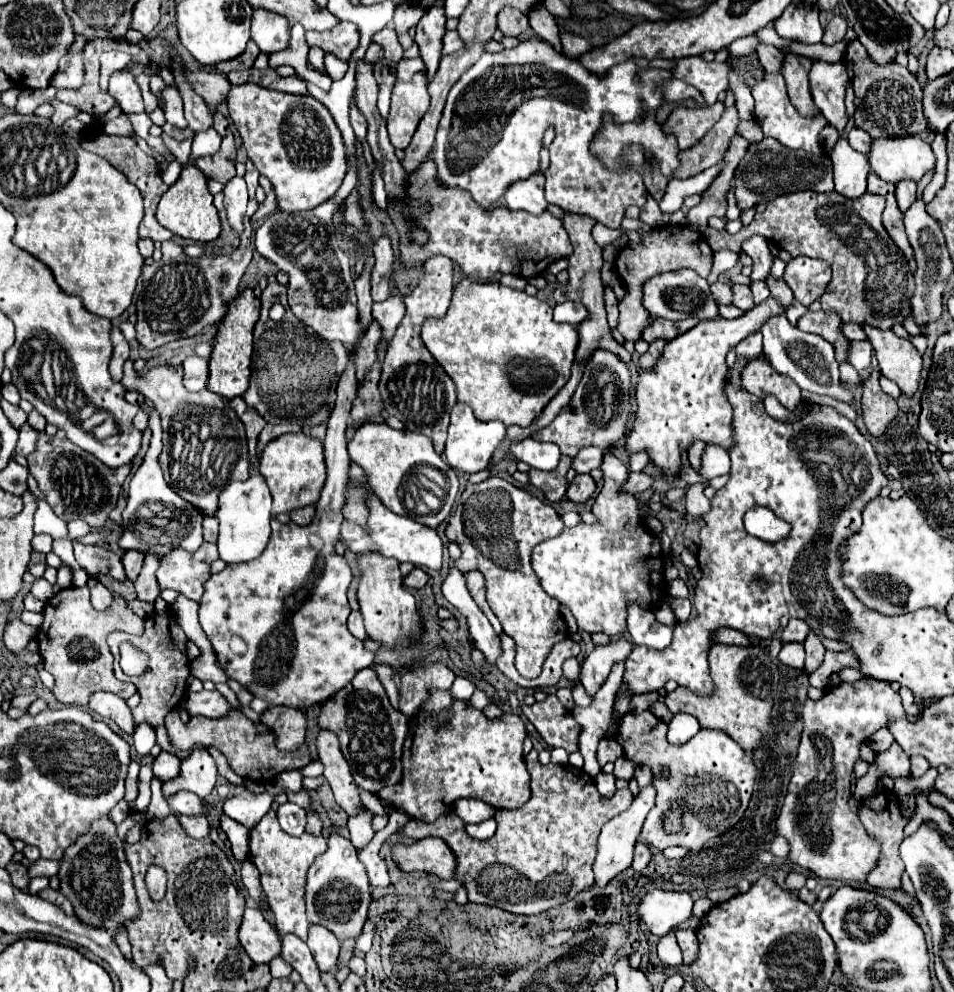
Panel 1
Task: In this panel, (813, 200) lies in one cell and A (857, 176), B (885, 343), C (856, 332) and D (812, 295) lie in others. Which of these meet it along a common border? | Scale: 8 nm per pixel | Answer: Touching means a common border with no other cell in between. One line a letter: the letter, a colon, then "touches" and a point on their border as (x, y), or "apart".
A: touches (847, 196)
B: touches (875, 326)
C: touches (852, 322)
D: touches (822, 260)

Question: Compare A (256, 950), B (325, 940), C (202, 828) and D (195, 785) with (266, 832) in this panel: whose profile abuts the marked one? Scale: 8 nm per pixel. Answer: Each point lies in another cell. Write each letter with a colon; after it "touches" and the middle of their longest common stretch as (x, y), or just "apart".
A: touches (274, 927)
B: touches (308, 933)
C: apart
D: apart

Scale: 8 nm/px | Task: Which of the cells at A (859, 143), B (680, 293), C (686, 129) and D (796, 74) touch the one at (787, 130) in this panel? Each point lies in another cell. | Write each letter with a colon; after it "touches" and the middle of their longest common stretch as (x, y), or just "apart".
A: apart
B: apart
C: apart
D: touches (791, 100)

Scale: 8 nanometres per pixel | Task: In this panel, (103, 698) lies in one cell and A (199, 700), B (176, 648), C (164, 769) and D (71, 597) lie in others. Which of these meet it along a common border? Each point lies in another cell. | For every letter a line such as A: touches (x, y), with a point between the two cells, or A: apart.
A: apart
B: touches (132, 717)
C: apart
D: touches (105, 691)

